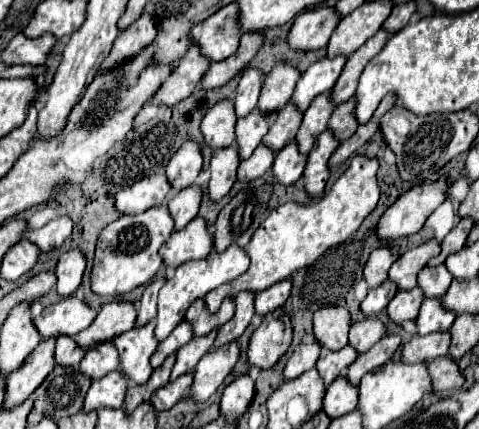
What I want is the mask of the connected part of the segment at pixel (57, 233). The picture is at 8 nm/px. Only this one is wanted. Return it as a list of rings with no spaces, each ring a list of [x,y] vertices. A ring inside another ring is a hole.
[[[60,216],[56,220],[50,220],[48,224],[44,224],[38,230],[26,228],[24,238],[28,238],[32,244],[36,244],[42,252],[50,252],[50,250],[62,246],[62,242],[70,234],[72,234],[72,220],[68,216]]]

